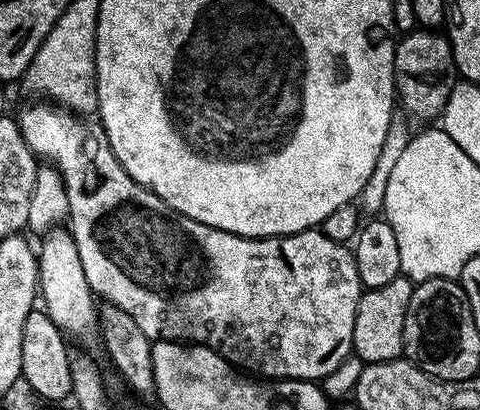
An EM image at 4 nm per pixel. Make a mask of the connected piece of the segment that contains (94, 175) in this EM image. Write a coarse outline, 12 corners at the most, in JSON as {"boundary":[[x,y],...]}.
{"boundary":[[19,115],[87,285],[151,341],[322,381],[363,288],[320,229],[165,206],[100,122]]}

